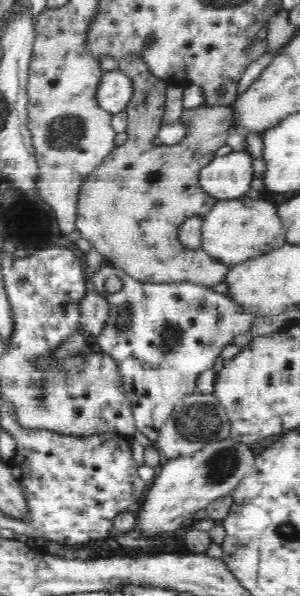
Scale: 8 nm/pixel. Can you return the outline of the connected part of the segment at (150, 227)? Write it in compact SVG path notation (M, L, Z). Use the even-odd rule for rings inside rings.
M125 54L116 58L119 71L122 71L131 85L133 96L125 108L129 122L126 133L127 142L115 148L105 158L102 166L90 172L78 192L76 202L75 226L80 238L85 238L90 248L111 267L122 270L129 278L141 284L163 284L163 282L194 282L209 287L222 282L228 273L229 267L212 261L199 248L199 250L184 250L178 243L179 227L191 218L203 218L215 206L214 198L203 194L197 185L199 171L216 156L217 150L227 144L228 130L231 126L230 107L205 108L199 106L195 109L183 109L180 121L189 127L189 138L183 145L176 148L154 146L153 138L157 136L161 118L165 112L166 89L169 82L154 76L149 64L144 60L144 54Z

